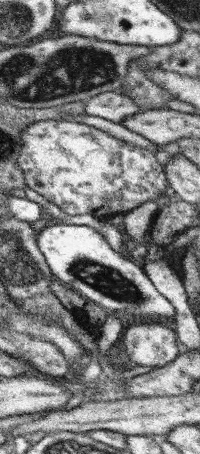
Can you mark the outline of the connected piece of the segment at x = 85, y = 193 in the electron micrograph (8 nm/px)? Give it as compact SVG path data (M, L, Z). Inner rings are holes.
M62 118L42 120L24 126L20 142L17 163L24 174L25 186L70 216L93 214L102 219L112 214L124 215L144 202L156 201L165 192L163 167L156 161L154 152L118 140L96 127Z

